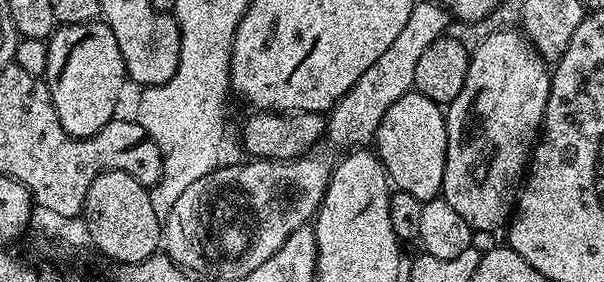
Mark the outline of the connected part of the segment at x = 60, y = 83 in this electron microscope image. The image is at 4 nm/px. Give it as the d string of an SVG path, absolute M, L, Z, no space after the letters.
M102 20L68 26L60 25L47 42L47 51L49 52L49 64L45 81L47 90L51 93L53 108L57 108L61 128L65 128L65 132L69 132L75 138L92 138L114 118L117 96L127 78L125 60L121 56L121 48L117 48L117 36L113 36L107 23Z

